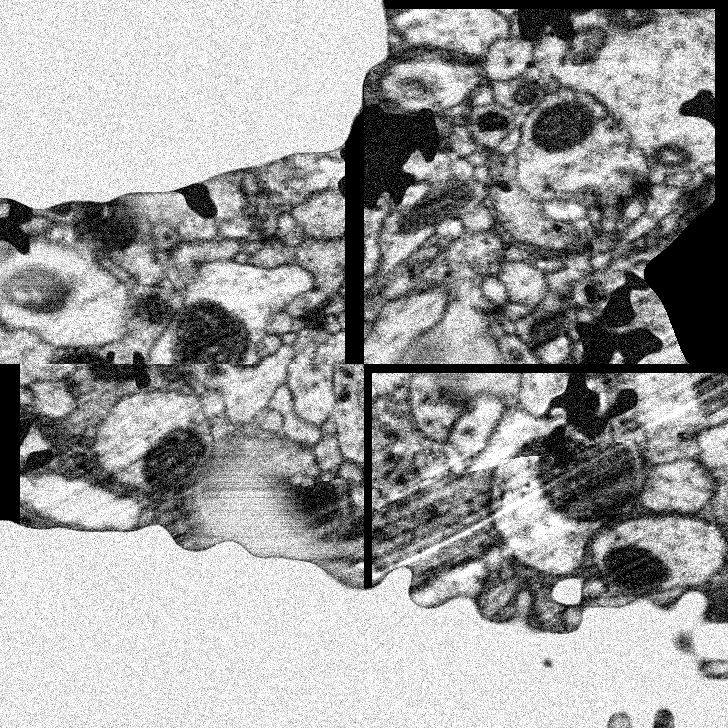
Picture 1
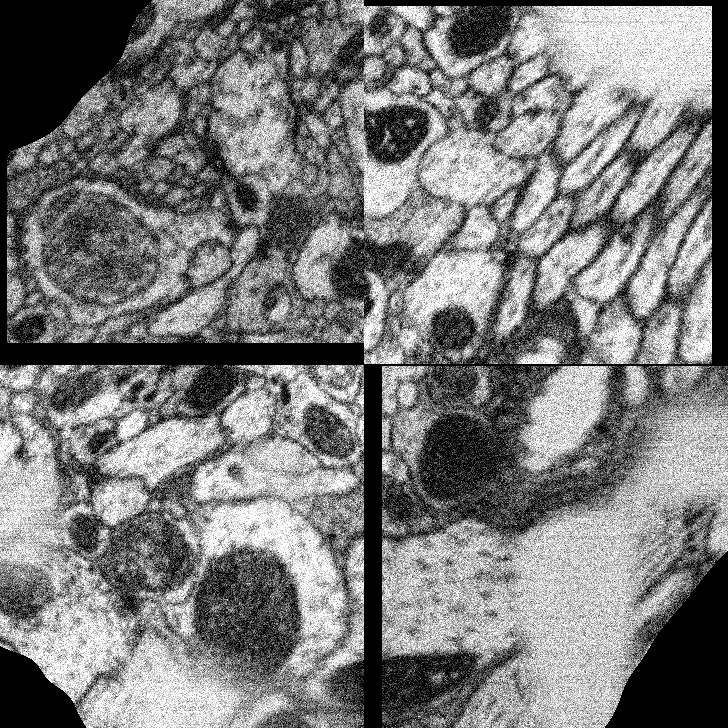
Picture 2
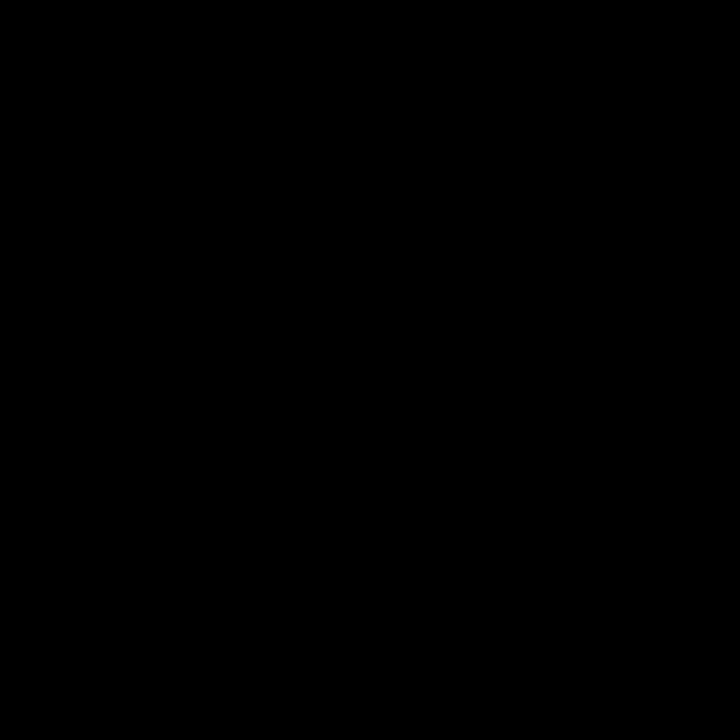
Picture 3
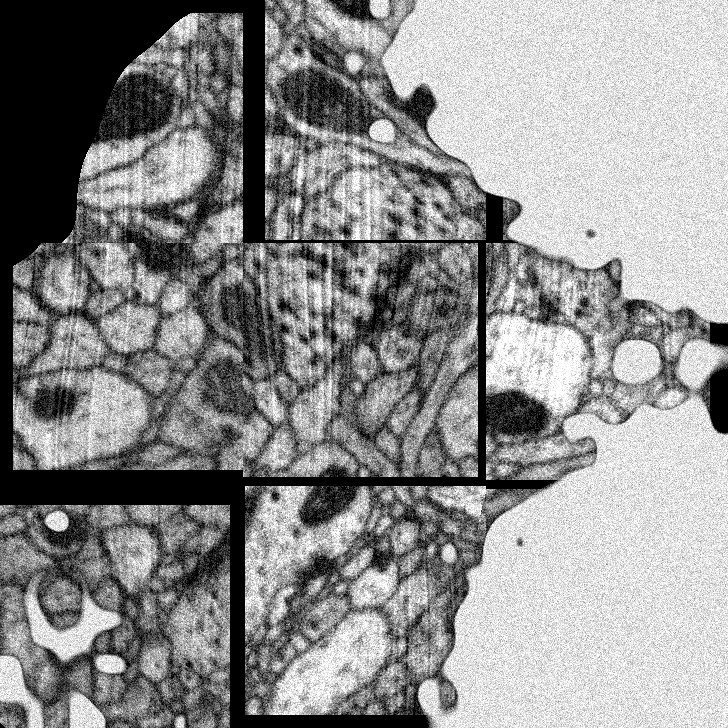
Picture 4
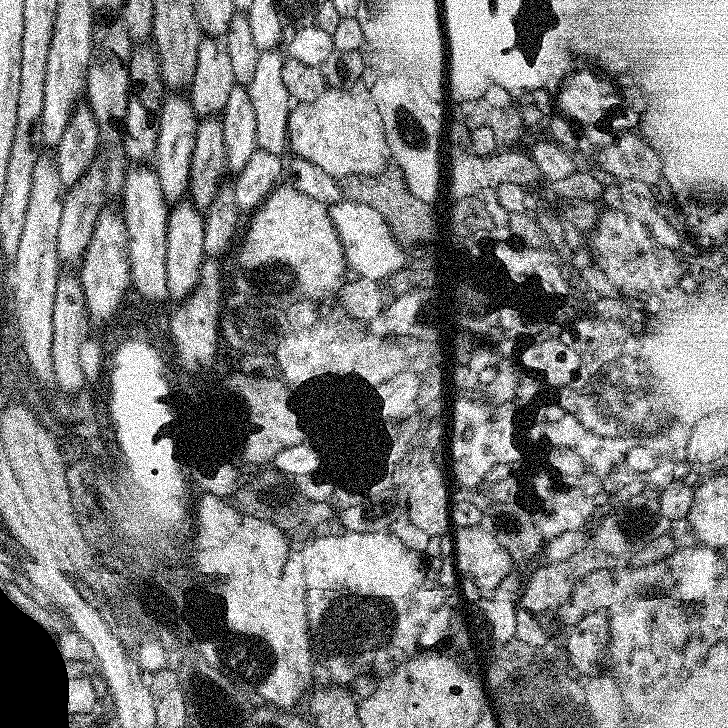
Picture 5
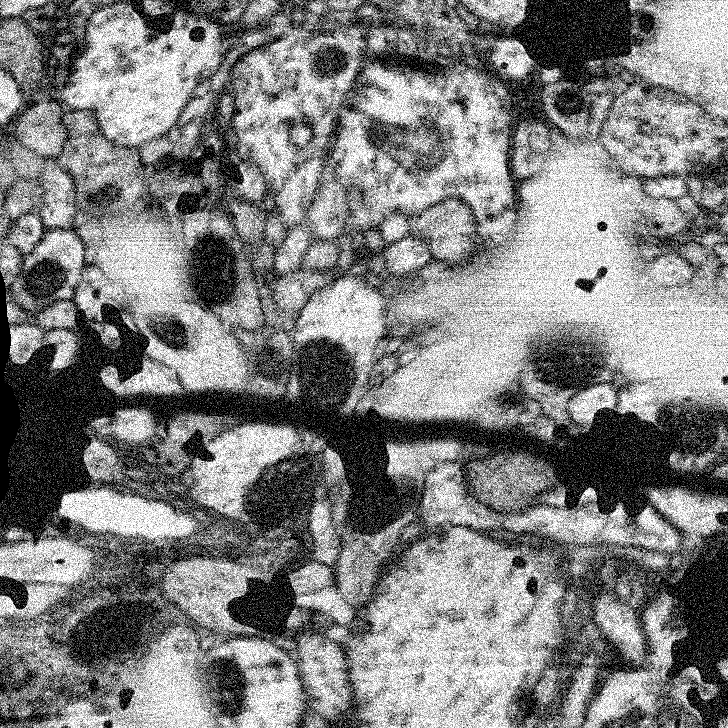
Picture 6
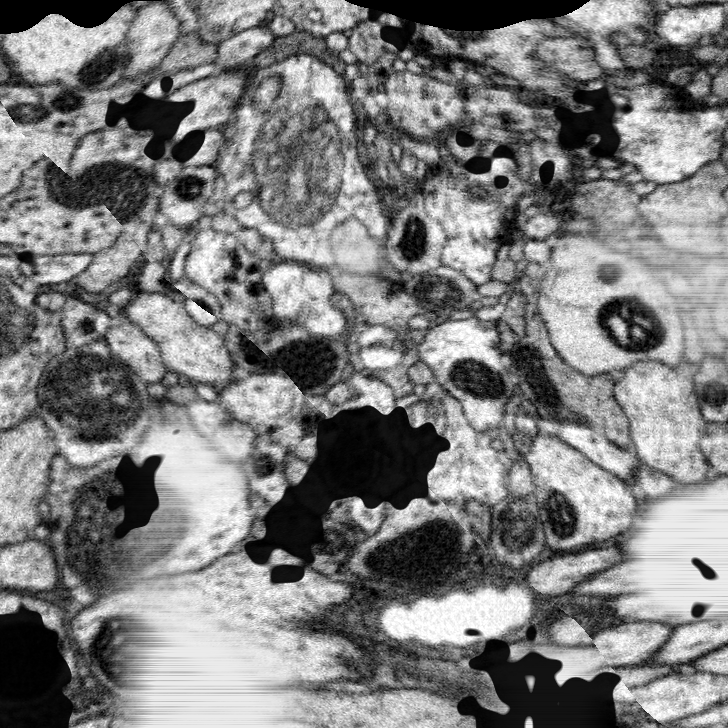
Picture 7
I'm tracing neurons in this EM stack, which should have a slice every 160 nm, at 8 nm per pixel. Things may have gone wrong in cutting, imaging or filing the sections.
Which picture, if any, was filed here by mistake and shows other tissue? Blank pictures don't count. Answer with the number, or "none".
4

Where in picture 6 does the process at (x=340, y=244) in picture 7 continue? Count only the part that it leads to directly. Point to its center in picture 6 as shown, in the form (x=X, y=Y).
(x=450, y=225)

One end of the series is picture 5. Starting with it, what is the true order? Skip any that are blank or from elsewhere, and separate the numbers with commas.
5, 7, 2, 1, 6

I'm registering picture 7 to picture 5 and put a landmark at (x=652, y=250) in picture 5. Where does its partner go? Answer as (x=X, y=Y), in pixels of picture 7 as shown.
(x=428, y=96)

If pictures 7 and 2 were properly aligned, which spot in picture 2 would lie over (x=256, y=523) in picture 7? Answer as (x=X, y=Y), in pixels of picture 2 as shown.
(x=317, y=519)

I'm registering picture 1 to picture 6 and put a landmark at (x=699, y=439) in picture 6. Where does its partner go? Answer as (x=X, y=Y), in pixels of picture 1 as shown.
(x=605, y=488)

